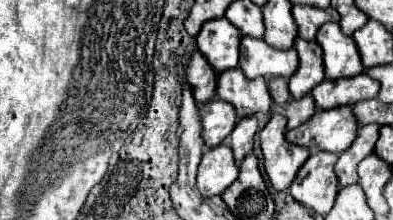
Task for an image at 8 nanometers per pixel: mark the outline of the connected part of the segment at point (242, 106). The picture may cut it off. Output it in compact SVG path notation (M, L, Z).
M228 69L218 75L218 97L232 103L236 115L250 117L256 113L268 113L272 97L266 87L264 77L248 79L242 69Z

